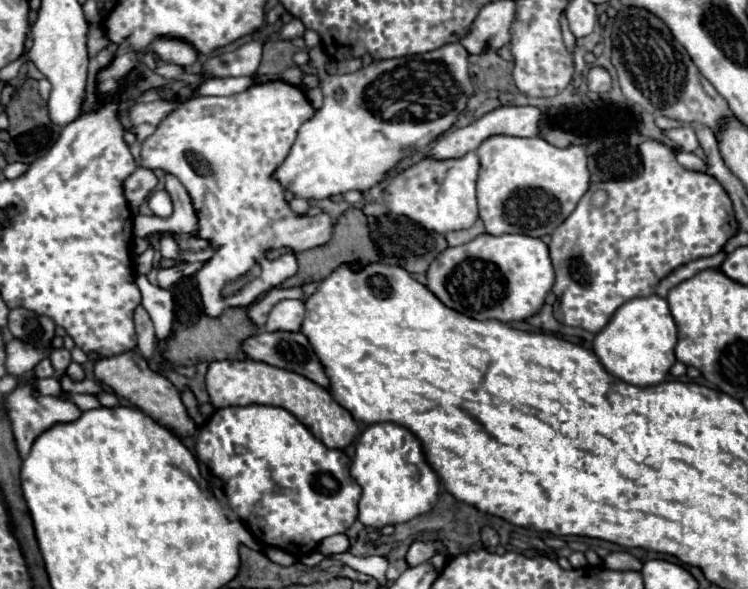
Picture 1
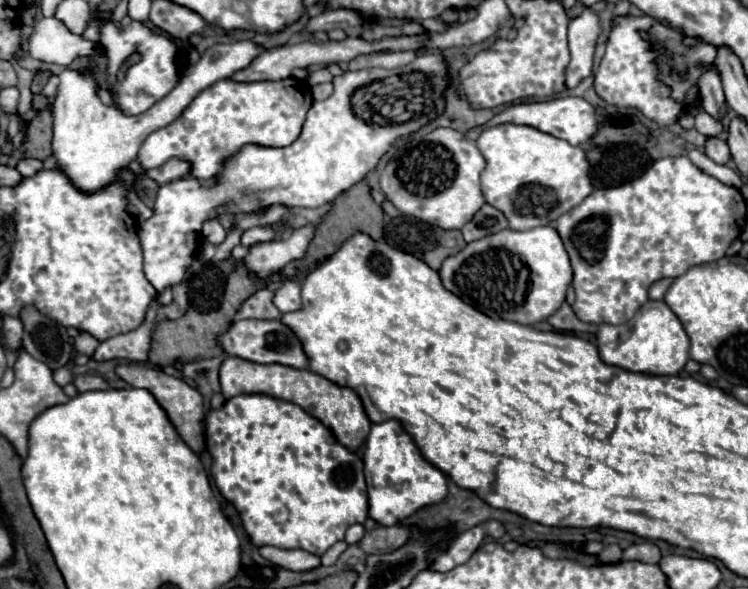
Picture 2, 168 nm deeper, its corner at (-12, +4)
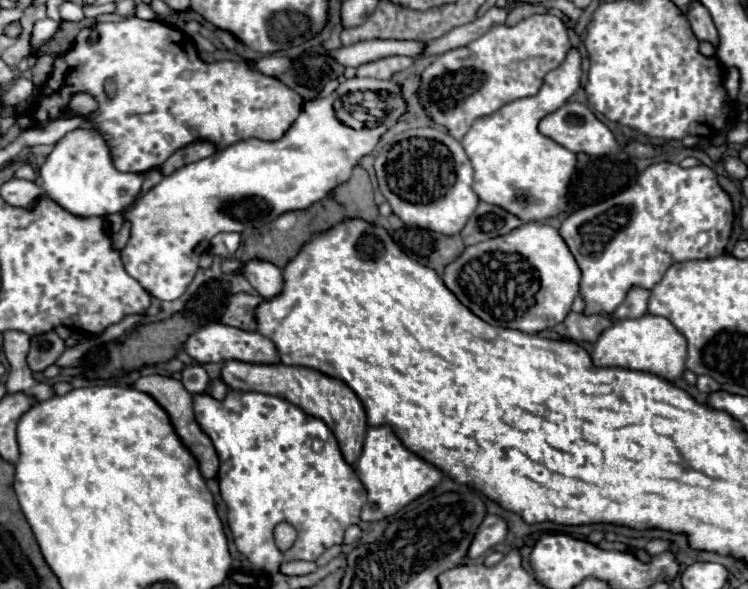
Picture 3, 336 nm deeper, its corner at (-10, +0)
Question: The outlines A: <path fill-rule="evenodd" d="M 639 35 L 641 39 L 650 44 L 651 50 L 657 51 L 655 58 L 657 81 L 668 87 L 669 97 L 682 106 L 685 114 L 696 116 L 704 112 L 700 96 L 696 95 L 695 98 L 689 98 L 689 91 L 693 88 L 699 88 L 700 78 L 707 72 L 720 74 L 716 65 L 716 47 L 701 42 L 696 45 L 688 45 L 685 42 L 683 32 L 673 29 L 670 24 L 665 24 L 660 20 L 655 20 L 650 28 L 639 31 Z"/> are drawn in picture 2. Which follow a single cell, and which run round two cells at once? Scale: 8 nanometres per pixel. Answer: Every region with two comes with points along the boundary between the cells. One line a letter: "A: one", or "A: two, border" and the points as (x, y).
A: one

